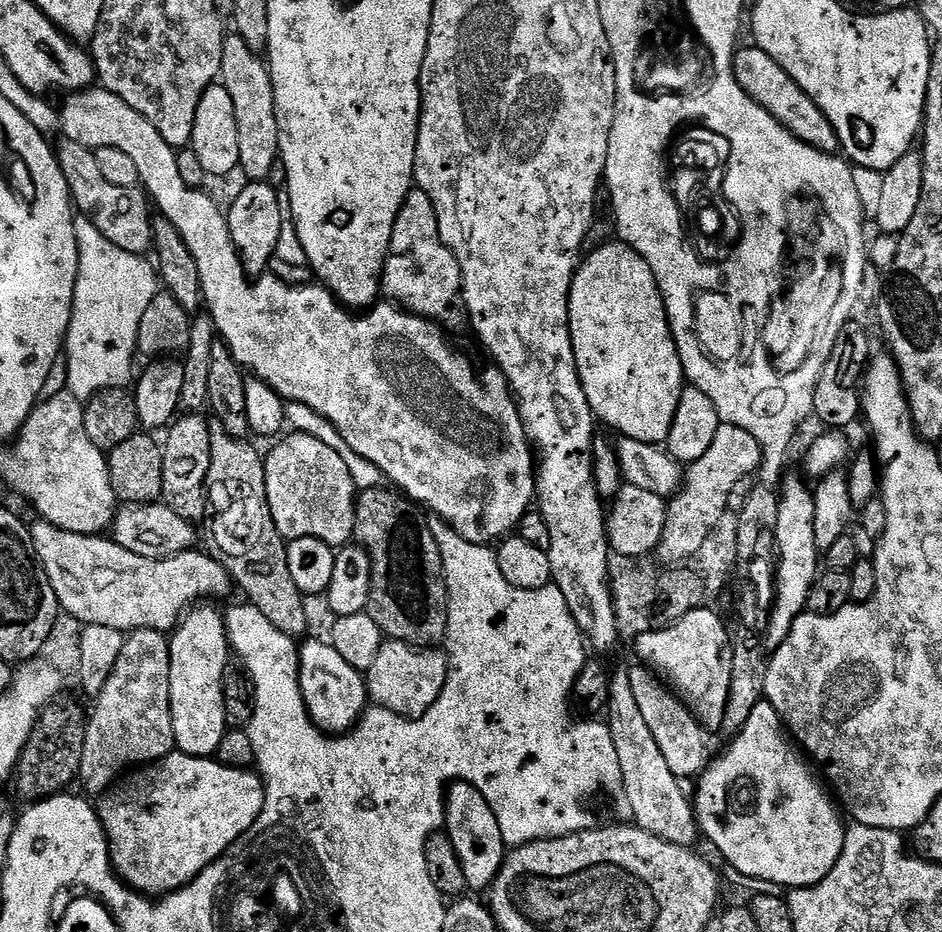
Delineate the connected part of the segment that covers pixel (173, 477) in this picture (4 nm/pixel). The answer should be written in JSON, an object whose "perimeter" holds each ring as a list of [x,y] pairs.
{"perimeter":[[[184,414],[179,417],[167,429],[168,437],[162,440],[164,450],[164,465],[162,466],[162,503],[174,511],[175,514],[181,515],[183,519],[191,522],[206,516],[206,487],[207,471],[210,468],[210,450],[211,450],[211,430],[209,421],[204,421],[205,417],[200,414]]]}

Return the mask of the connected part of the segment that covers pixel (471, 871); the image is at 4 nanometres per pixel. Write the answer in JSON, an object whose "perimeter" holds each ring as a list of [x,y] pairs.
{"perimeter":[[[464,780],[455,781],[448,785],[444,794],[443,831],[447,832],[450,842],[454,842],[454,850],[458,850],[468,888],[481,894],[487,893],[506,855],[497,809],[492,808],[490,802],[486,802],[486,798],[482,798],[482,794],[472,784]]]}

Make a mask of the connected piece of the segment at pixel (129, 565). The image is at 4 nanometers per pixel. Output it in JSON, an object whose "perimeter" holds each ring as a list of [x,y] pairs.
{"perimeter":[[[47,522],[33,523],[30,531],[32,550],[54,586],[61,609],[83,625],[114,626],[125,634],[143,628],[168,634],[197,602],[224,596],[234,588],[232,577],[215,555],[199,550],[155,560],[132,554],[100,534],[83,536]]]}

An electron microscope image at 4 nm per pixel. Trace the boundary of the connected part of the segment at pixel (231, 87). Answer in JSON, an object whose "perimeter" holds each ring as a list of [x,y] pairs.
{"perimeter":[[[235,34],[224,37],[222,46],[222,66],[220,80],[234,101],[234,118],[238,118],[238,158],[239,171],[248,175],[252,182],[264,182],[272,171],[277,171],[280,160],[280,143],[278,142],[278,118],[274,106],[274,86],[272,75],[261,53],[250,50],[246,42]]]}

